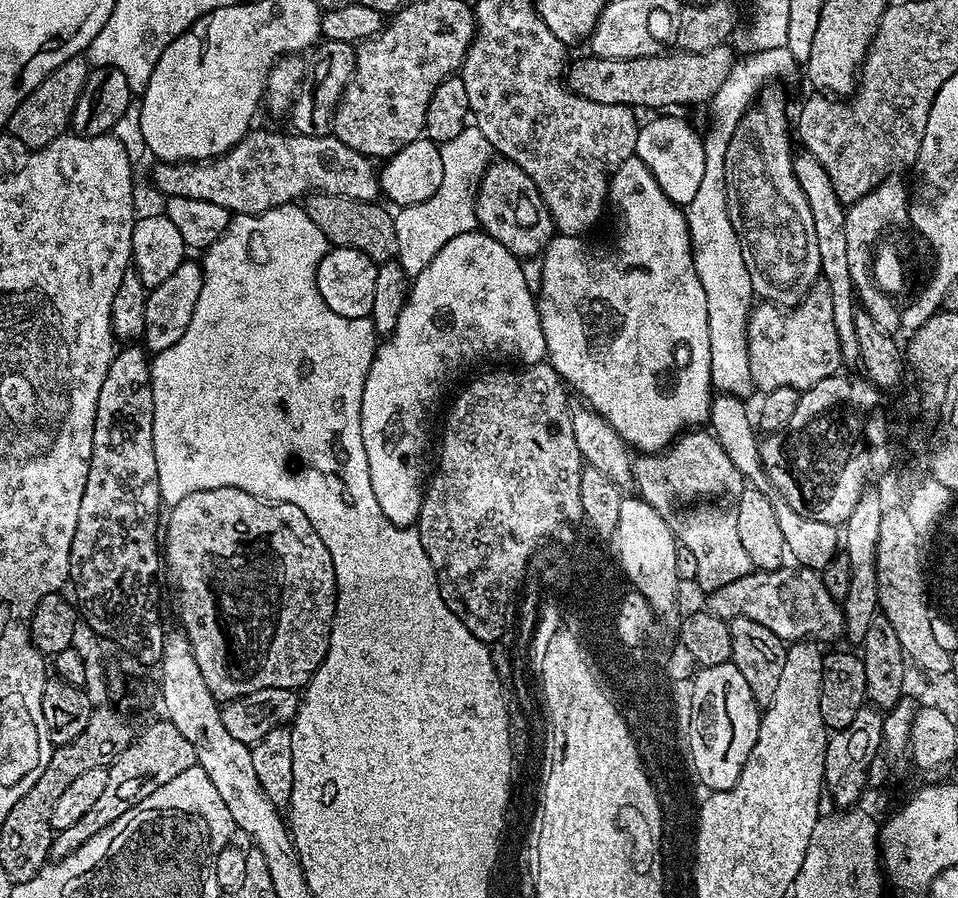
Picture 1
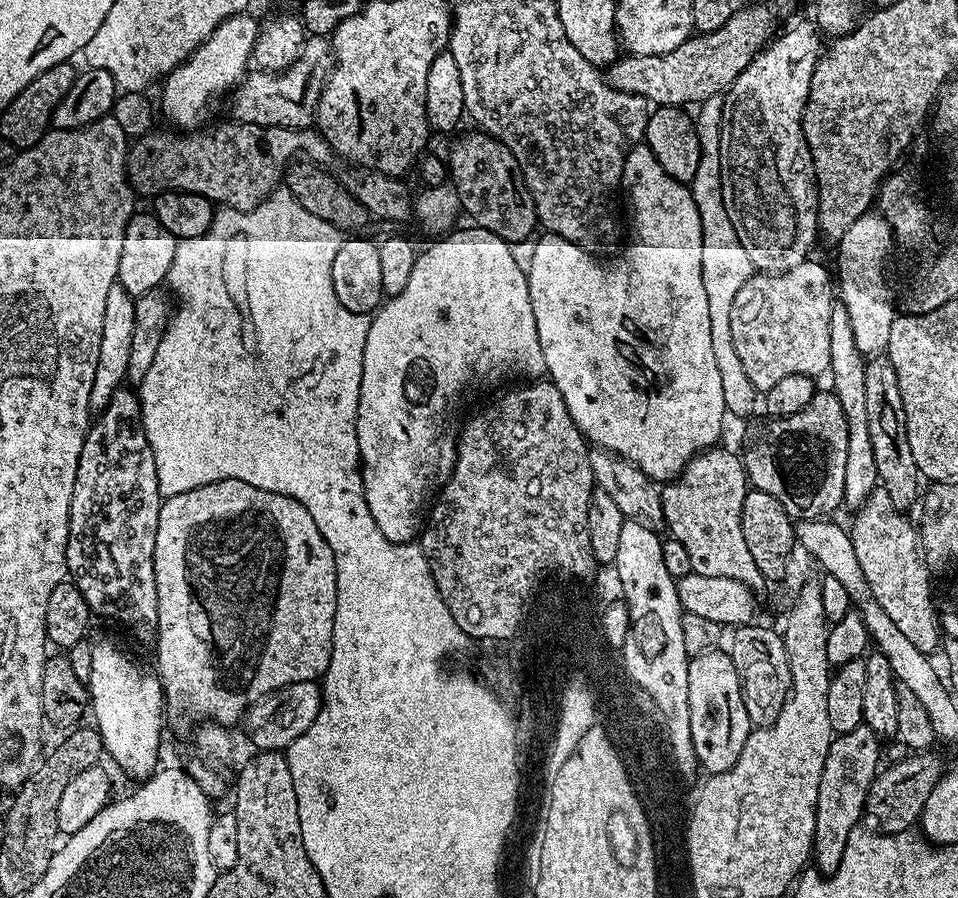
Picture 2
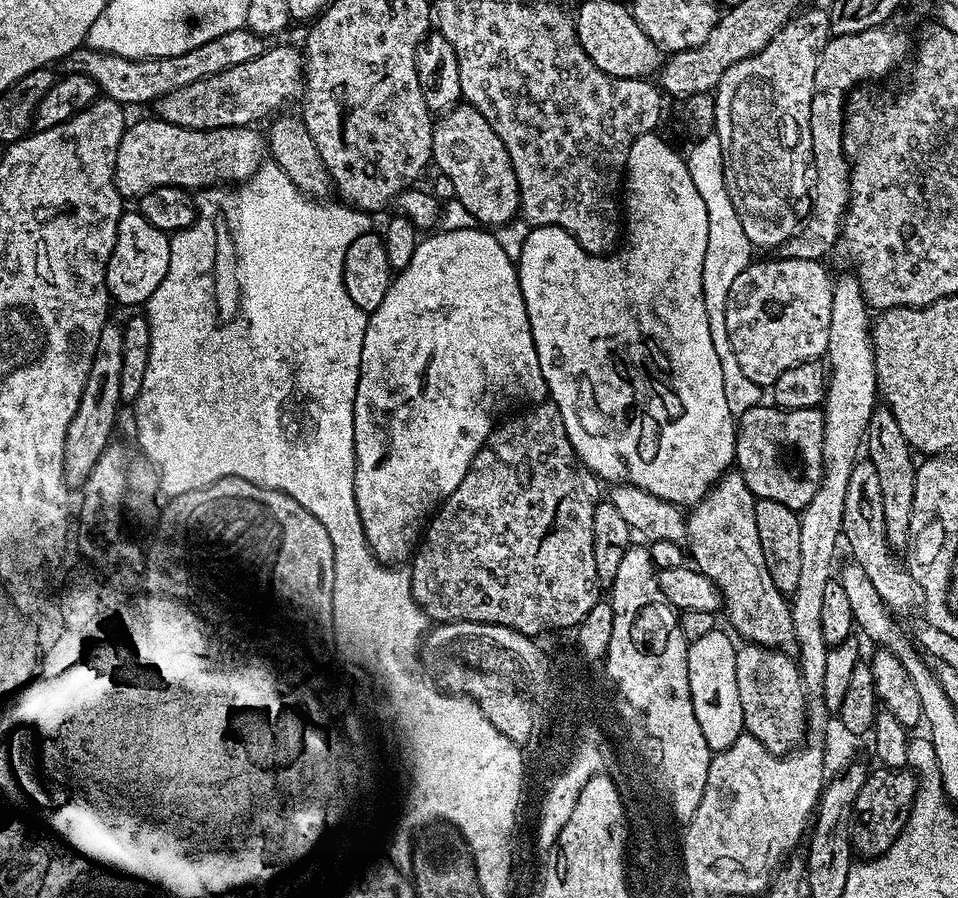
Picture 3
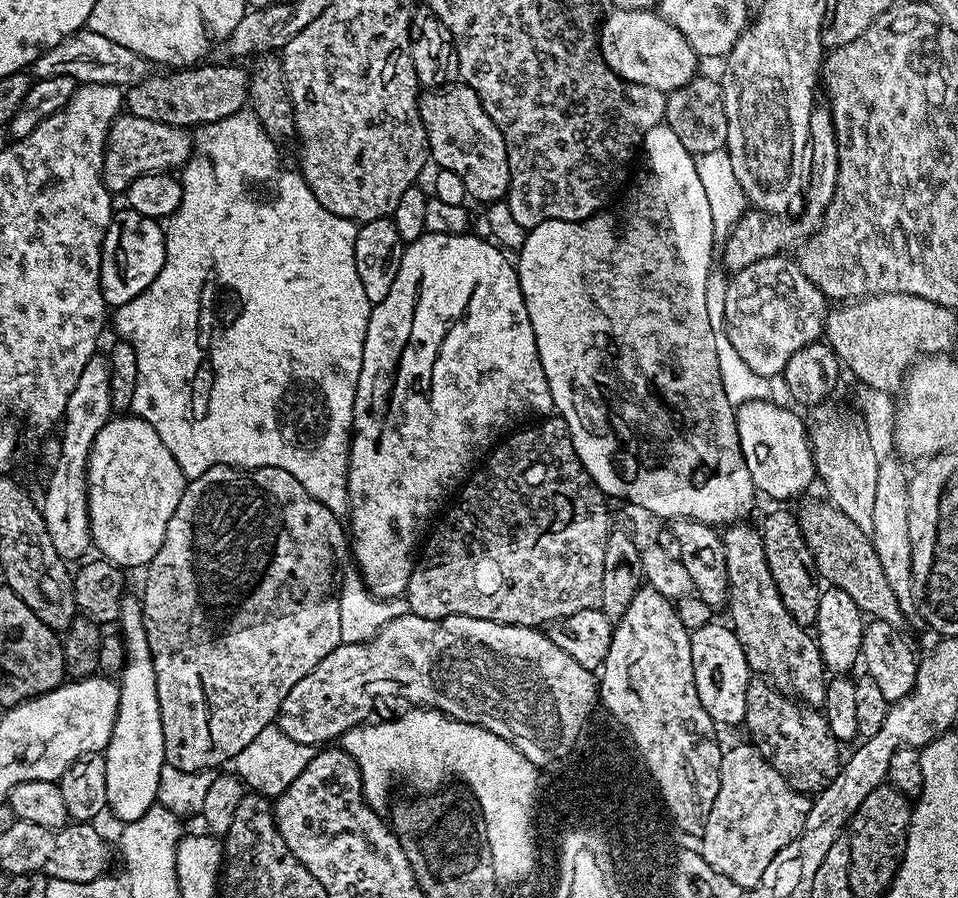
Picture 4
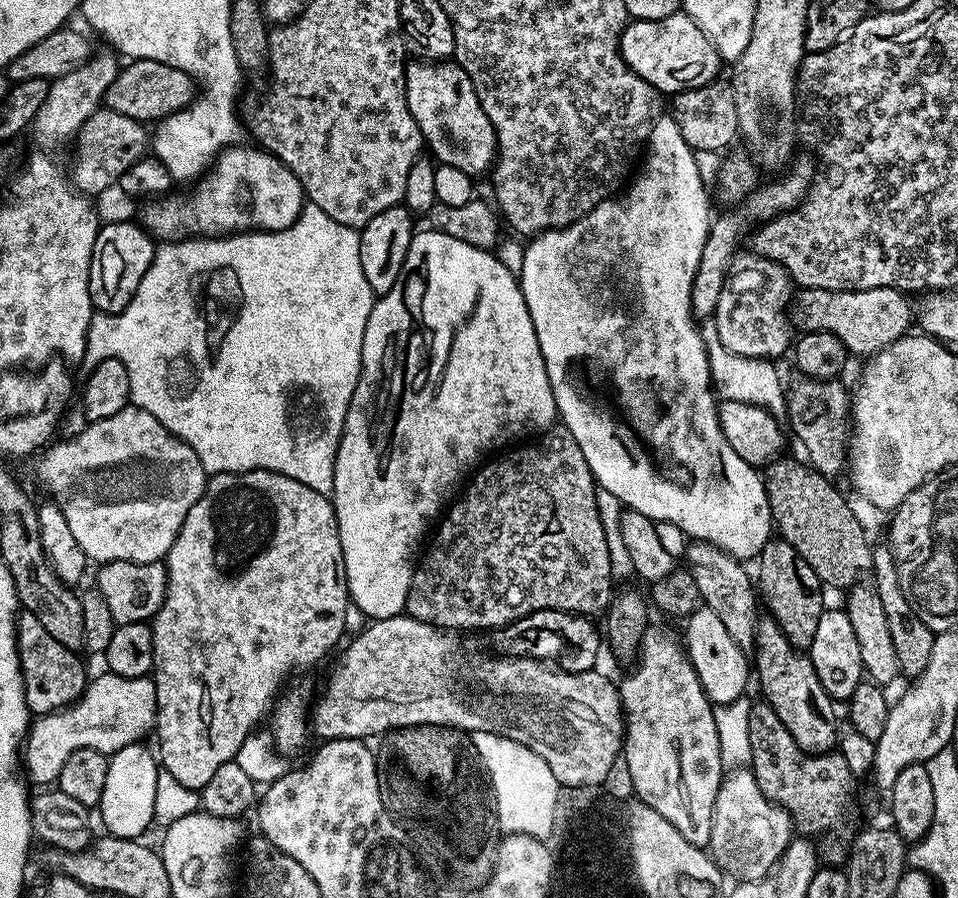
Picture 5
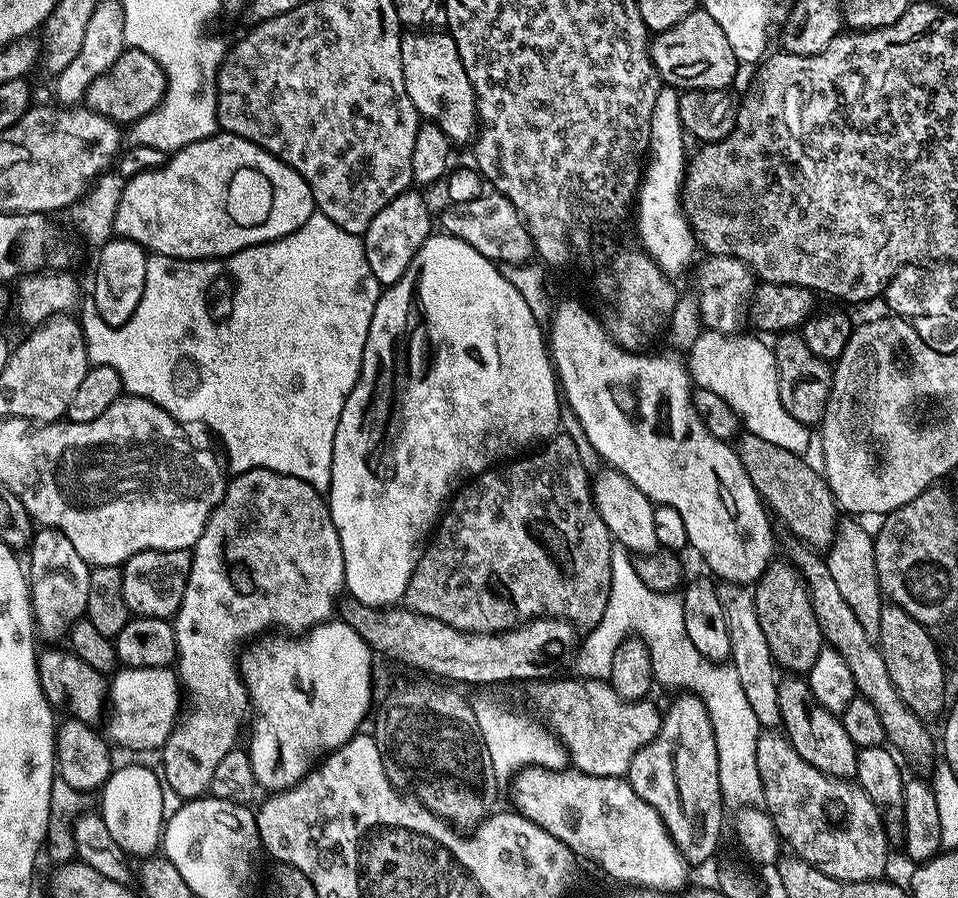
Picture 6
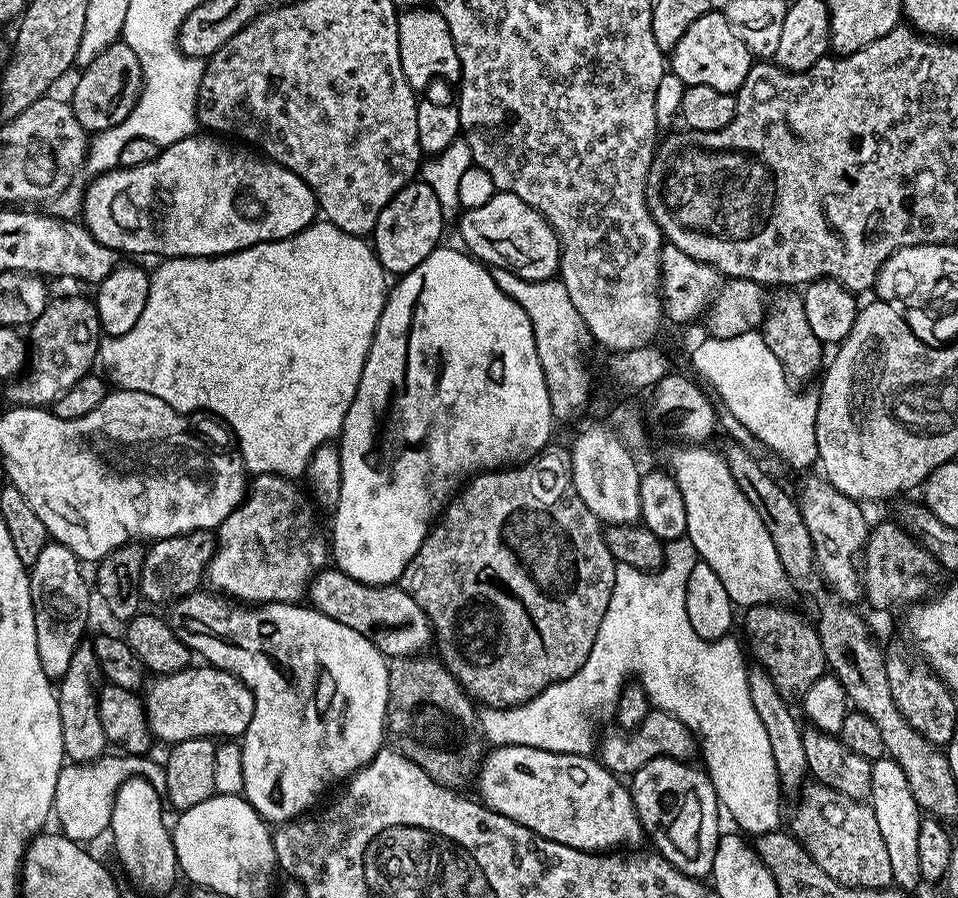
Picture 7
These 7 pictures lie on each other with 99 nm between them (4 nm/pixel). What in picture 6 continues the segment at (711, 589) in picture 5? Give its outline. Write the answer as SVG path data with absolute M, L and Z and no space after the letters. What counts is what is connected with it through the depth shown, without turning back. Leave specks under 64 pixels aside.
M720 582L716 584L718 602L722 602L722 614L726 614L726 631L730 633L730 663L738 674L738 682L742 682L742 691L750 702L750 710L754 710L754 718L758 718L761 729L776 730L781 727L780 707L778 706L778 665L770 654L770 646L766 642L762 625L758 622L758 610L754 610L753 589L743 584Z

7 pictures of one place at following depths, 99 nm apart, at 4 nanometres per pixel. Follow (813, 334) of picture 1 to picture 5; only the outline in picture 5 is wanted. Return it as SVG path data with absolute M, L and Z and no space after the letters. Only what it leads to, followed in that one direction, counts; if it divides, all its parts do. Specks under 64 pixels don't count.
M737 255L733 259L722 294L718 298L714 317L714 335L730 350L746 358L772 360L794 344L794 325L790 319L790 305L794 299L794 285L788 272L765 256Z

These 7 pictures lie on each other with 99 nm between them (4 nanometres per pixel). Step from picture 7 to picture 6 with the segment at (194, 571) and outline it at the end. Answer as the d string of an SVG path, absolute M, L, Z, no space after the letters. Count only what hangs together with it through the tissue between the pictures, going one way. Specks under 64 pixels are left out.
M142 550L134 554L122 565L122 598L126 598L126 606L133 617L153 616L168 620L175 617L180 608L182 594L188 585L188 575L192 565L192 554L188 550Z

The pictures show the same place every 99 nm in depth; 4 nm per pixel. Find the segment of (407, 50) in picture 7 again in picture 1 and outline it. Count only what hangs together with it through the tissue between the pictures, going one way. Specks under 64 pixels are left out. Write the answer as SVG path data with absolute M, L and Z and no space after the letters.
M493 159L482 174L476 191L476 222L490 238L502 242L518 258L536 258L547 248L554 235L552 215L530 182L530 174L512 160Z

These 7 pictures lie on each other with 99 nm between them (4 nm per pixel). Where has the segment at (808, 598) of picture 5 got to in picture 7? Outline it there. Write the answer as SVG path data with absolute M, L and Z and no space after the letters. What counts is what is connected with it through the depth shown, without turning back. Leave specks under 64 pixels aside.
M779 603L775 604L754 604L751 608L743 613L744 615L744 636L747 651L756 659L755 663L762 671L768 675L770 682L774 682L784 699L792 702L794 698L803 698L806 690L810 690L810 686L814 686L814 682L818 682L818 678L825 675L826 665L824 663L824 651L822 650L822 642L820 635L817 634L815 627L811 623L808 624L796 612L791 612L788 608L780 608Z

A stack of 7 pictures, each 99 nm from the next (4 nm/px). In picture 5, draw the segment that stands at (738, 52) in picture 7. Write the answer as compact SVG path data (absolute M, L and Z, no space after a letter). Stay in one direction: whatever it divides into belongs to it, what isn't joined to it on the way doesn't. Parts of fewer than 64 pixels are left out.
M683 10L657 20L632 20L624 27L624 33L620 36L620 53L630 70L634 70L638 78L650 82L650 86L654 86L661 94L675 94L706 86L721 75L722 61L718 50L712 45L710 38L702 30L698 30L698 26L694 26L694 22Z

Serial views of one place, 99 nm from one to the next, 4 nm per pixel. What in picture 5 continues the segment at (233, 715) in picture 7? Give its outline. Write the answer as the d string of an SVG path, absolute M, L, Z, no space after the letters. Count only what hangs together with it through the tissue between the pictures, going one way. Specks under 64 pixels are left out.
M104 670L101 676L87 681L84 693L73 704L67 704L56 712L47 712L45 716L36 716L31 721L27 737L22 745L22 764L28 767L27 779L33 785L48 786L59 781L62 766L74 750L98 750L102 755L112 757L115 752L131 744L141 743L144 735L151 733L156 726L156 682L148 676L120 677L116 673Z

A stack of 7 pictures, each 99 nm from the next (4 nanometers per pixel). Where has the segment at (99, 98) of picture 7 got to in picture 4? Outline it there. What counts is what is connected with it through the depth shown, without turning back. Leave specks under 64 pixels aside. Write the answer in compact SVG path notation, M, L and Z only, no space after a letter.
M236 62L208 63L164 70L161 76L150 74L142 82L132 85L126 92L127 115L192 130L201 124L213 124L222 118L230 118L241 111L248 102L247 71L243 67L240 69Z

